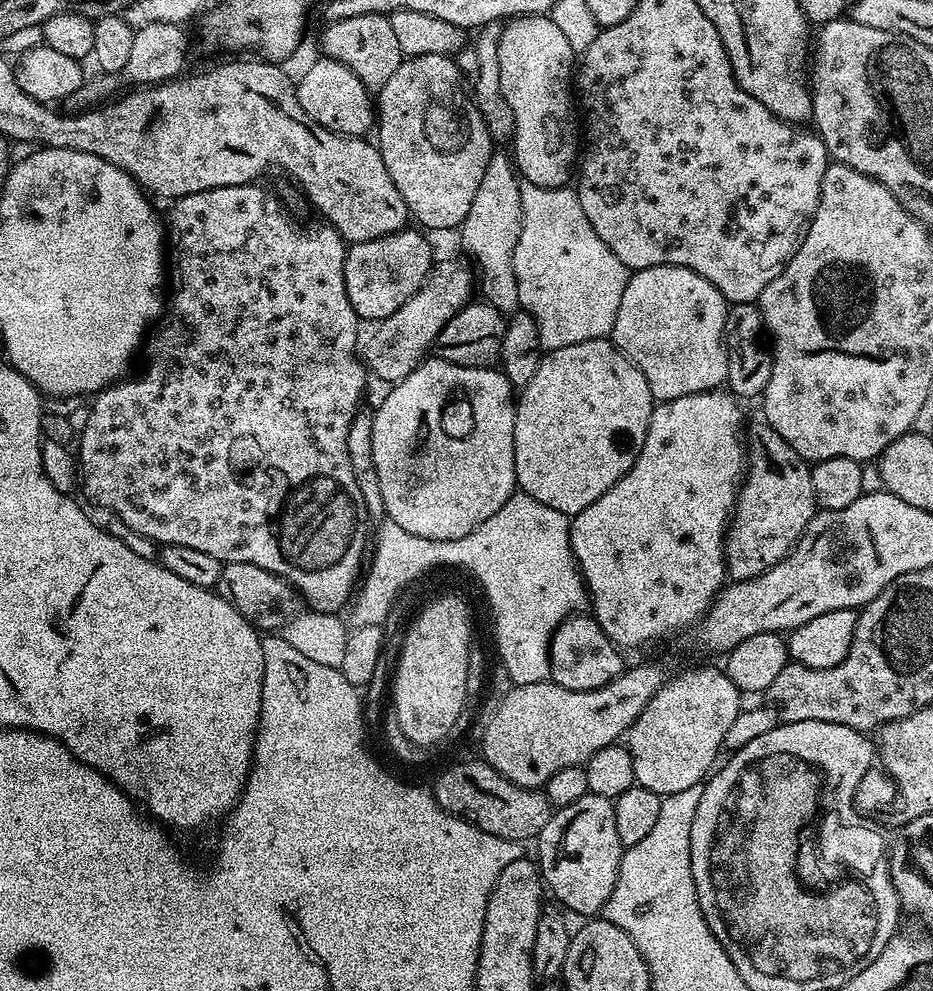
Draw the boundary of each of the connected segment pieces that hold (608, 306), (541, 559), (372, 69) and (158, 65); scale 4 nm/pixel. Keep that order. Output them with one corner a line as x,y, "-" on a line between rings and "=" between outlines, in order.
521,179
520,193
522,194
522,228
518,234
518,246
514,246
514,278
518,282
520,308
532,316
540,335
541,349
553,352
562,346
578,346
578,342
611,337
614,318
618,314
618,305
622,302
622,294
628,285
629,268
618,259
618,254
614,254
614,250
610,250
610,246
606,246
606,242
602,242
602,238
598,238
598,234
594,234
594,226
590,226
590,218
586,218
586,210
582,210
580,196
571,187
543,188
534,186
534,182
=
517,490
499,510
490,514
490,518
486,518
486,522
482,522
482,526
470,530
470,534
462,538
453,540
418,538
418,534
406,534
406,530
402,530
398,522
385,518
375,527
370,563
363,573
358,593
347,609
347,627
353,630
386,625
388,615
396,604
396,595
403,588
410,587
419,576
426,575
431,568
465,568
476,575
477,582
484,587
484,592
488,595
488,604
492,607
493,618
496,619
496,652
500,655
504,672
512,679
513,685
537,684
549,679
552,635
567,616
579,613
583,609
580,607
589,603
588,590
584,586
584,578
579,568
576,567
576,559
570,546
569,517
563,516
550,506
542,506
542,502
=
383,12
358,14
358,18
342,18
331,21
320,36
320,48
329,60
342,62
370,90
379,90
390,82
390,74
398,70
402,53
398,37
394,35
391,19
=
150,22
143,24
134,31
134,47
130,50
130,58
120,72
105,72
103,74
89,75
74,94
67,98
67,107
72,110
91,110
103,105
109,98
115,97
121,91
120,84
128,86
155,86
166,80
175,79
185,71
184,54
188,50
188,36
185,29
179,24
170,22

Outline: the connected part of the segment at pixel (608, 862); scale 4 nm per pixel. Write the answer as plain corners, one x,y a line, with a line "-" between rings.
589,794
578,798
578,802
570,802
570,806
555,809
550,822
546,822
539,834
538,843
538,867
547,891
551,895
553,892
570,911
584,916
580,918
592,918
603,913
604,903
614,890
614,882
618,882
618,870
625,850
624,843
618,838
618,825
614,822
613,801

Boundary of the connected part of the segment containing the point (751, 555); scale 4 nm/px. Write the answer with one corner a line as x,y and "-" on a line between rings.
761,426
751,429
746,440
748,467
743,484
739,485
736,497
736,511
732,513
730,527
726,533
726,572
733,581
752,580
770,570
795,548
801,534
818,511
814,498
814,482
809,461
803,460
797,452
772,428

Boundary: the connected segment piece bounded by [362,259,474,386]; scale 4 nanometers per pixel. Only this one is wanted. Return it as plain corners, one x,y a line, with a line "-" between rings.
463,259
460,260
444,260
441,264
439,261
428,273
428,279
422,287
409,300
402,302
402,306
398,306
394,314
375,321
372,341
365,352
363,349
362,356
366,361
367,371
371,375
373,372
378,379
385,380
385,385
391,386
404,380
419,364
423,364
433,351
442,326
458,309
473,299
474,272

